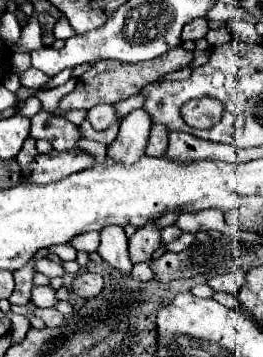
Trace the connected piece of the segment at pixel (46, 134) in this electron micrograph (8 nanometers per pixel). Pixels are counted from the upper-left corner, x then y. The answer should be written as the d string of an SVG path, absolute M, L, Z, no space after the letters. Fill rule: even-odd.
M43 110L31 118L31 136L35 140L49 140L53 148L61 152L75 150L77 142L81 140L79 126L71 124L67 118L55 118Z

